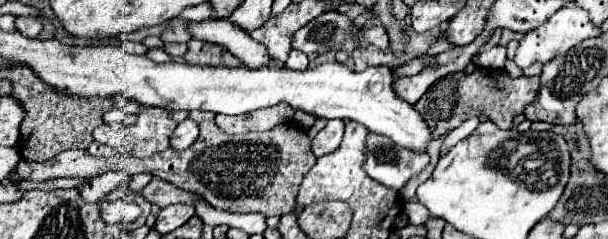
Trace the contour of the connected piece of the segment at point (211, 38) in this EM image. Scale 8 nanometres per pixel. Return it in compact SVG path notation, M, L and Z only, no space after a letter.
M206 19L200 23L192 23L188 29L190 29L192 37L196 37L200 41L226 47L232 55L242 59L242 63L246 67L258 69L264 65L272 65L272 61L266 55L264 45L256 43L246 31L242 31L228 19Z

